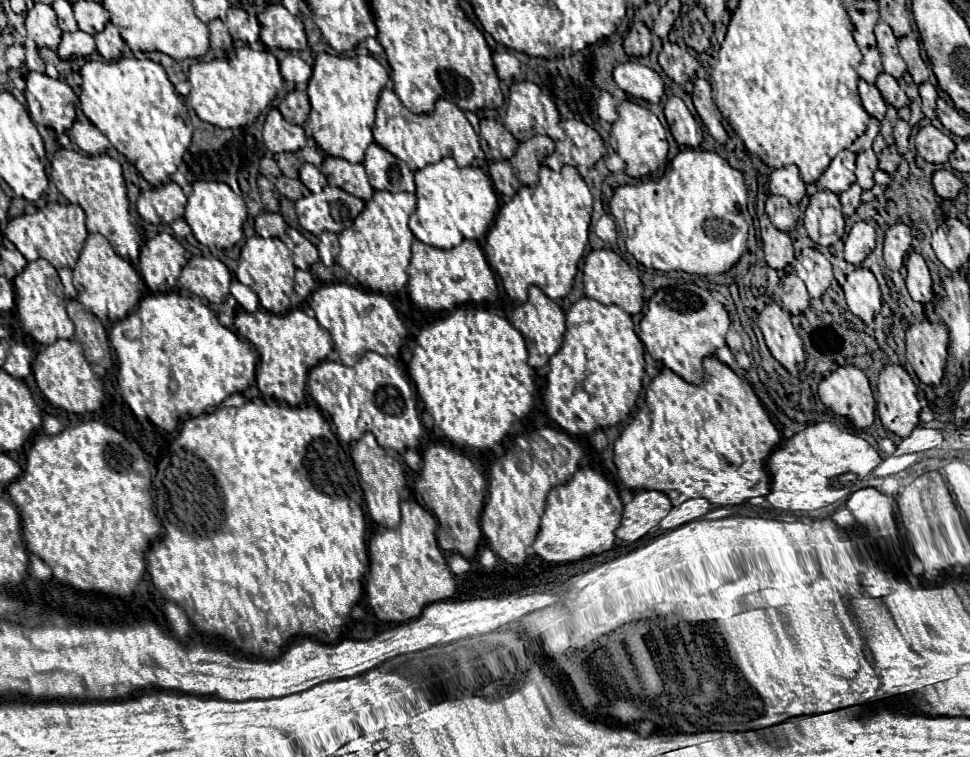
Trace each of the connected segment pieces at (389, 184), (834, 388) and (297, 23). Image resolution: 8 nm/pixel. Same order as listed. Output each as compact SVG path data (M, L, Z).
M371 143L367 147L363 165L367 169L367 177L373 189L391 193L395 191L415 193L415 181L409 167L397 157L393 157L389 151L379 147L377 143Z
M855 365L833 371L819 383L819 399L837 415L851 419L865 429L875 419L875 399L867 375Z
M271 5L259 15L261 23L261 41L269 49L287 49L303 51L307 49L305 29L299 17L291 15L283 5Z

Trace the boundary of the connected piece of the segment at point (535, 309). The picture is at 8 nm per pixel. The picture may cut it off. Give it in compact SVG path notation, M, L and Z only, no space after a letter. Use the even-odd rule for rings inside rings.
M531 287L529 289L529 299L527 303L515 307L511 323L517 331L523 333L525 343L527 343L527 351L529 351L529 359L527 363L533 369L541 369L549 363L549 359L559 351L561 343L563 343L563 335L565 335L565 313L561 311L561 307L551 301L539 287Z

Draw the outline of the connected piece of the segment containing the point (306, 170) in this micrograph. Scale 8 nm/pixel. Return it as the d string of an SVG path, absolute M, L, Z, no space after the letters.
M305 163L305 165L301 167L301 171L299 171L299 179L301 179L303 185L305 185L309 191L313 191L313 193L323 191L323 187L327 185L325 175L323 175L315 165L309 165L309 163Z

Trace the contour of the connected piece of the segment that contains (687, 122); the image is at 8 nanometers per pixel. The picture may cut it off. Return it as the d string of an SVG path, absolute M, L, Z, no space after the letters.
M669 97L665 103L665 117L669 123L669 129L677 143L697 149L703 141L703 129L679 97Z

